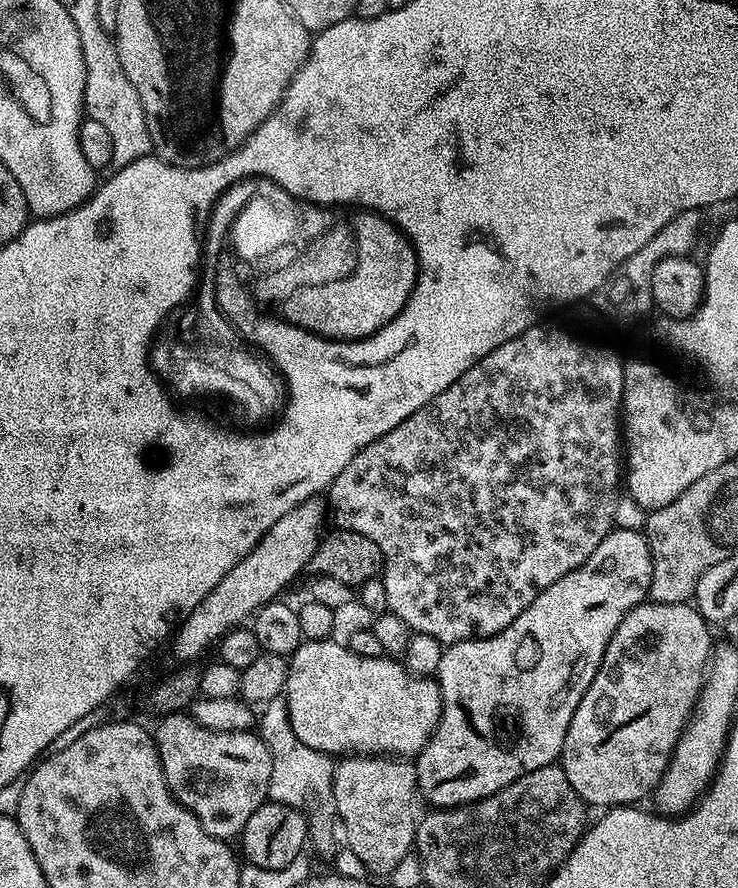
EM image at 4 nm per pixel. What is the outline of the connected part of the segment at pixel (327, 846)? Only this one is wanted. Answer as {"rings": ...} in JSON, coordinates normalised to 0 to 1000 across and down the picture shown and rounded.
{"rings":[[[389,787],[369,788],[356,794],[354,802],[358,803],[350,806],[350,828],[360,845],[366,845],[363,901],[408,912],[416,911],[416,905],[430,905],[428,920],[424,918],[420,923],[425,950],[428,946],[428,955],[436,967],[454,970],[458,958],[458,920],[455,908],[450,904],[451,852],[443,847],[425,845],[425,840],[415,840],[415,836],[408,836],[404,827],[398,827],[398,818],[393,818]]]}

